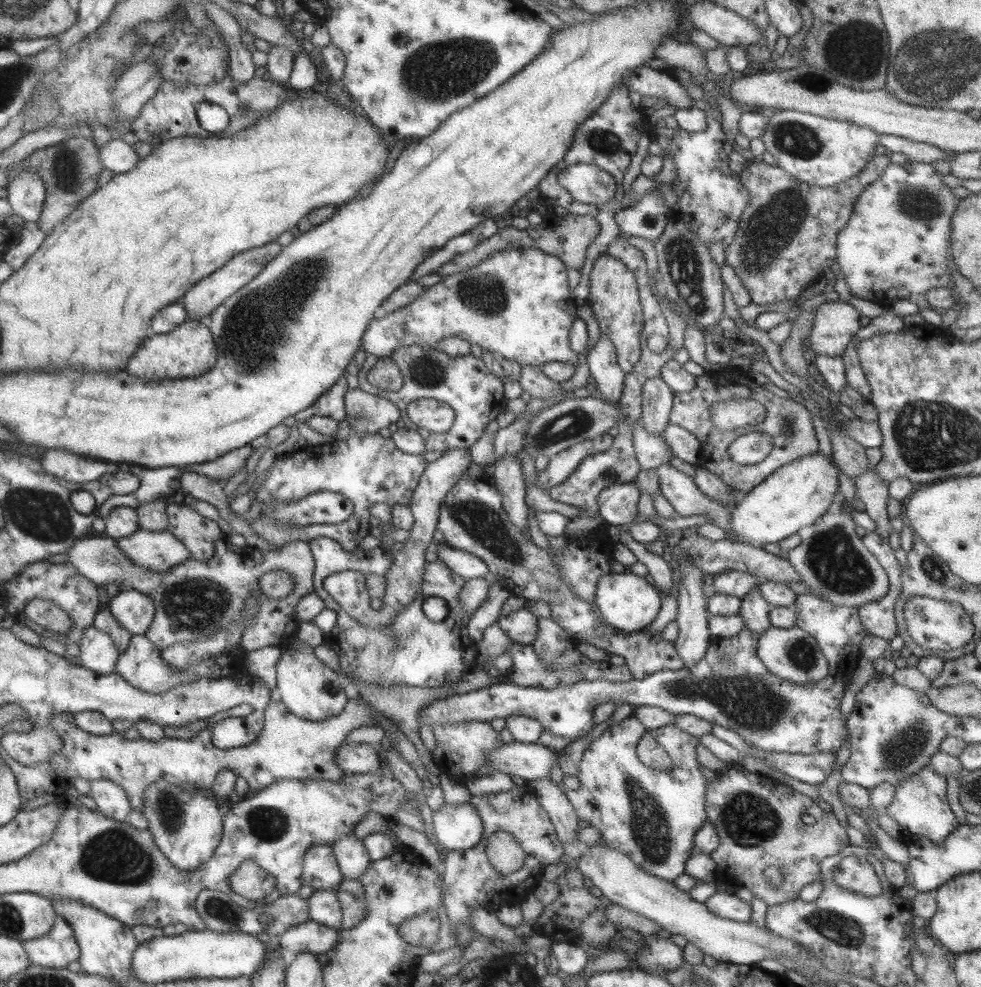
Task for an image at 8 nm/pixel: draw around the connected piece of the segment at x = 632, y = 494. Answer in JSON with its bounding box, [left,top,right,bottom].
[598,482,640,525]

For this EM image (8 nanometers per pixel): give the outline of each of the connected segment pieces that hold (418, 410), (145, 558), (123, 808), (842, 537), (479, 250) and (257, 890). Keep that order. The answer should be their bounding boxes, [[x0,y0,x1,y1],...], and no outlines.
[[407,399,455,433],[116,528,190,573],[89,779,132,821],[787,497,890,608],[435,211,600,277],[228,860,276,900]]

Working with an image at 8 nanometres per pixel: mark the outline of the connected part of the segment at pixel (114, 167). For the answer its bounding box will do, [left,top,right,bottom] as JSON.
[99,137,140,174]

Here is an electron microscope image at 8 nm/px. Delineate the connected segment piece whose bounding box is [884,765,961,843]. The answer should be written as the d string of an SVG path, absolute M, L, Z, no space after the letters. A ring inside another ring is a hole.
M930 765L910 774L896 787L894 801L884 810L902 828L905 835L924 836L931 842L942 843L961 825L947 800L947 778L937 774Z

